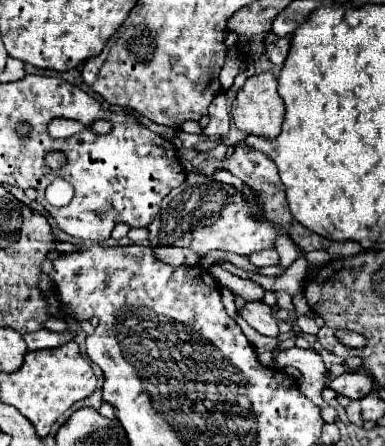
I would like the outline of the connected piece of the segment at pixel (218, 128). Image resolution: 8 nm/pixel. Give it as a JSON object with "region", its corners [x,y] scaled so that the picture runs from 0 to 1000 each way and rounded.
{"region":[[[571,206],[556,226],[545,231],[540,260],[545,271],[525,298],[540,303],[540,307],[571,307],[571,312],[587,312],[595,298],[597,260],[590,247],[590,217],[584,206]]]}

